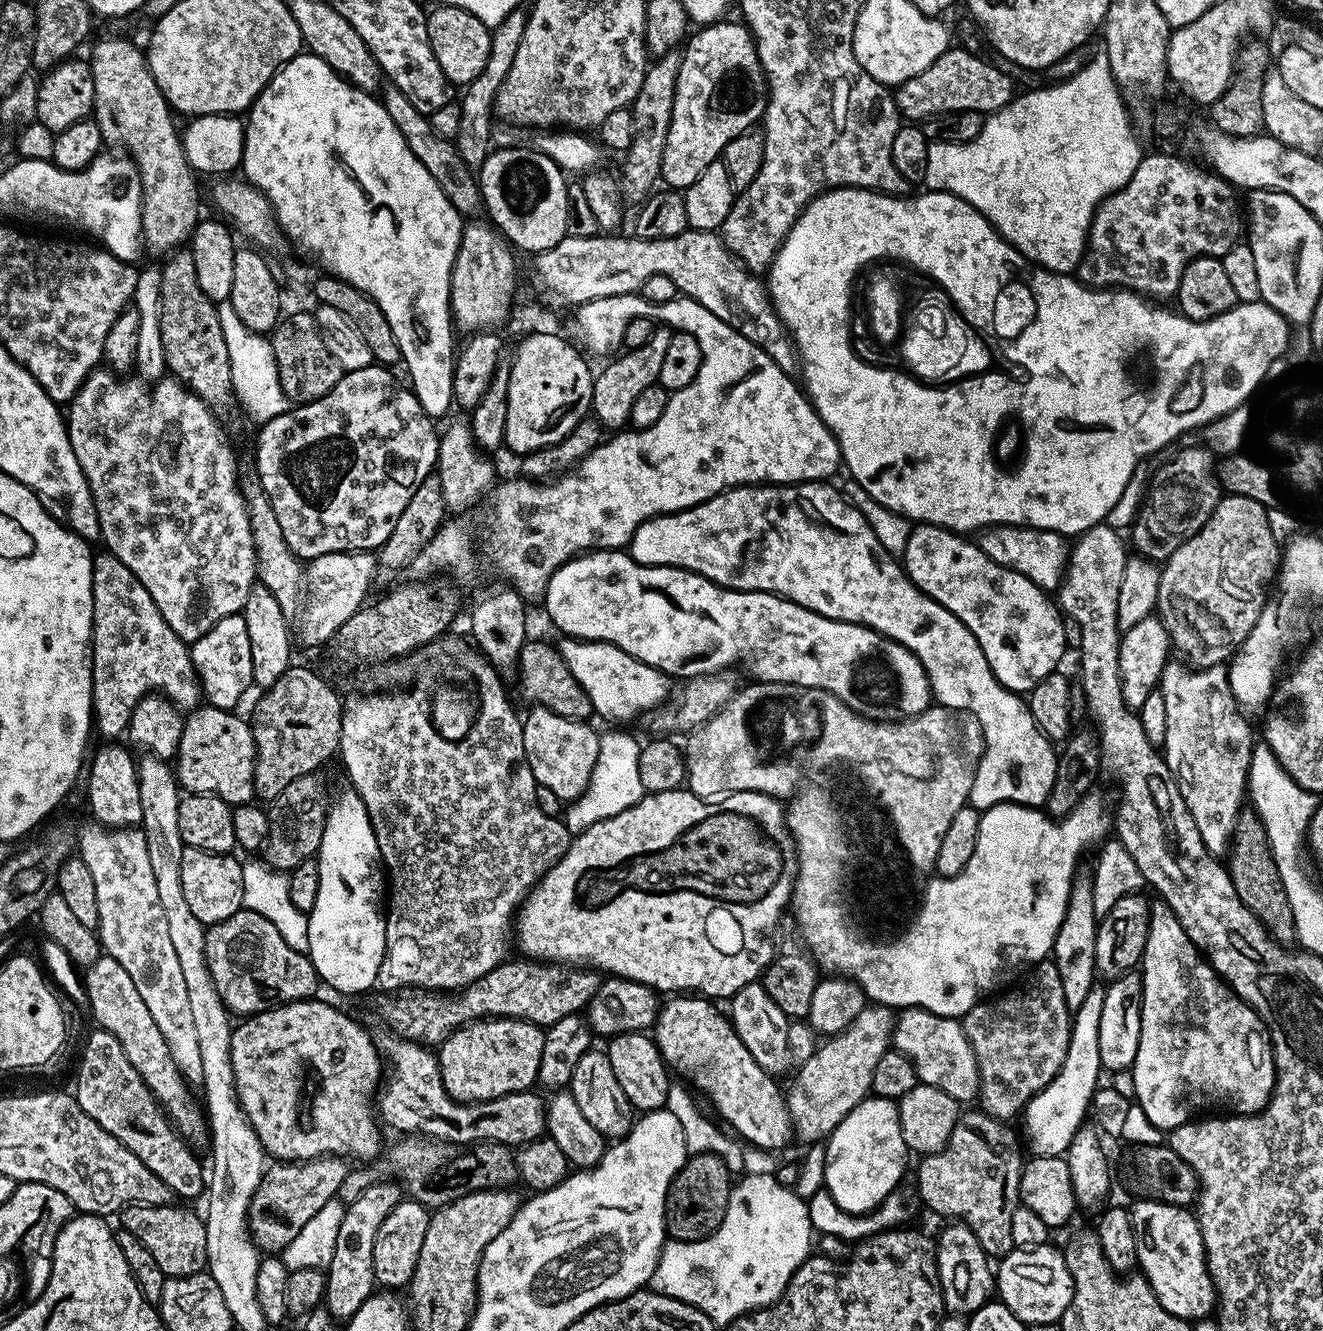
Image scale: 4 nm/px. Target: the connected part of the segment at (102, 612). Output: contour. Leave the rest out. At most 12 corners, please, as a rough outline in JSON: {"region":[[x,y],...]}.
{"region":[[113,552],[92,557],[92,715],[201,703],[189,645]]}

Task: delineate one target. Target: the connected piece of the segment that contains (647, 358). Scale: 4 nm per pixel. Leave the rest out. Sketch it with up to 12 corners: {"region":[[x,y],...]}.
{"region":[[673,329],[609,359],[592,382],[591,415],[620,430],[657,383]]}

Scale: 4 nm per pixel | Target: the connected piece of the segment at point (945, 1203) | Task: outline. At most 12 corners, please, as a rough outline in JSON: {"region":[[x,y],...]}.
{"region":[[965,1111],[916,1168],[918,1200],[989,1258],[1013,1251],[1022,1140]]}

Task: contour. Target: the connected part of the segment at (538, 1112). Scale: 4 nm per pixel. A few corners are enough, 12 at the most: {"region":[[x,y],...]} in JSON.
{"region":[[391,1030],[378,1114],[402,1134],[511,1148],[545,1135],[535,1091],[463,1104],[439,1057]]}

